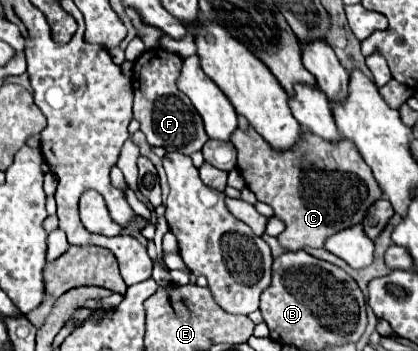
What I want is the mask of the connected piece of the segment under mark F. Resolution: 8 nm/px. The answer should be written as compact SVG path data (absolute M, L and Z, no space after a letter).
M164 49L144 51L134 65L134 119L140 121L140 129L146 135L150 145L160 145L166 151L178 151L184 155L192 155L200 151L208 141L202 119L190 99L178 89L176 81L180 77L182 57L176 53L168 53Z

